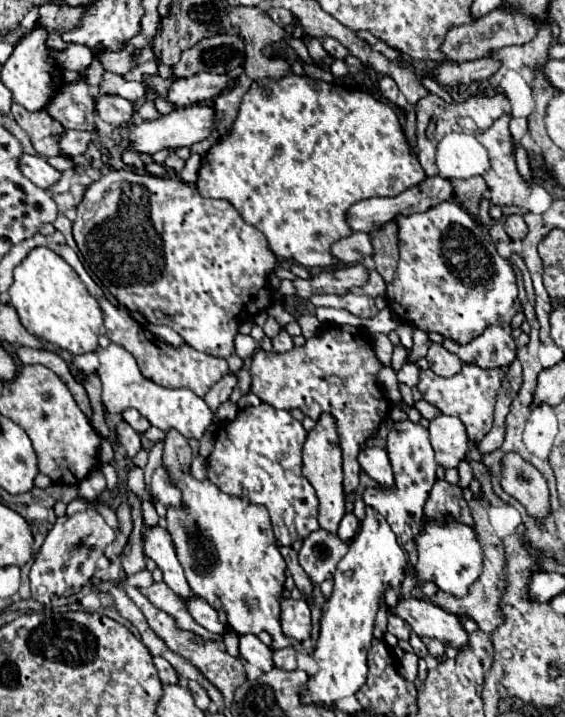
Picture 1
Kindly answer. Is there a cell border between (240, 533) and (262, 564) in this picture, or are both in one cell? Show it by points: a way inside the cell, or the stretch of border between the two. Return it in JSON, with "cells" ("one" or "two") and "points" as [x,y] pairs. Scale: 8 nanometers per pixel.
{"cells":"one","points":[[246,550]]}

